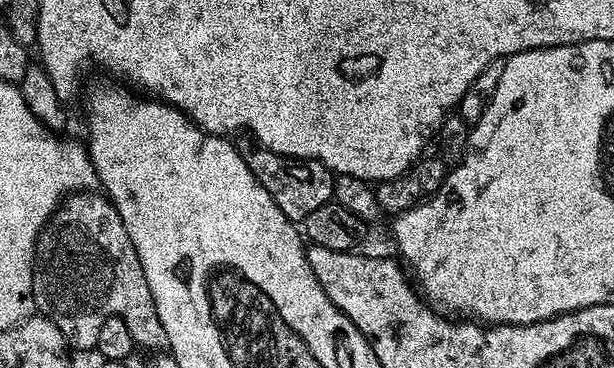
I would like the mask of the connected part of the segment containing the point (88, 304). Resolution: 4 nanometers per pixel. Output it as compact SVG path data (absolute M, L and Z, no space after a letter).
M75 192L64 197L59 209L39 231L33 265L36 269L33 276L36 311L42 317L50 318L53 324L57 324L57 328L61 328L68 347L94 351L97 332L101 332L105 316L125 320L136 347L152 346L152 351L155 352L166 347L165 328L161 328L161 320L153 304L153 292L149 292L149 284L145 281L145 272L141 272L137 248L133 248L133 240L129 240L129 232L125 232L125 224L115 211L115 206L102 193Z

